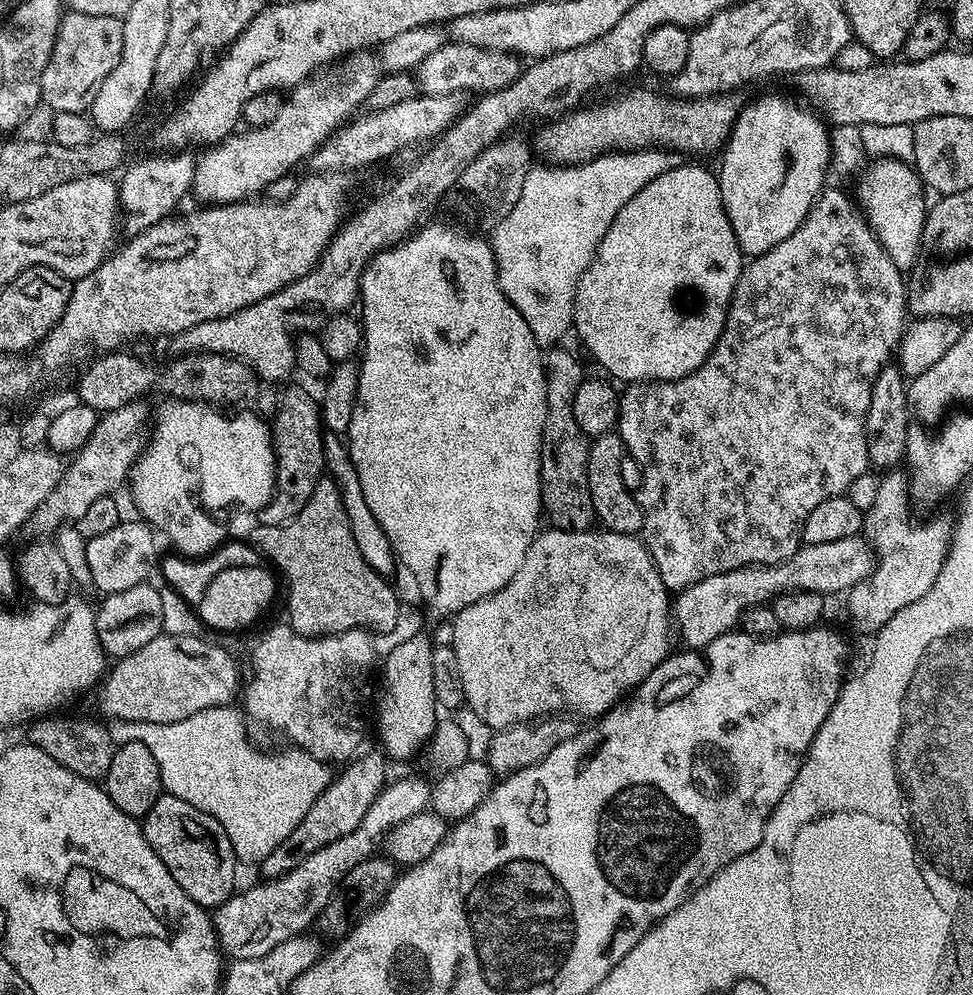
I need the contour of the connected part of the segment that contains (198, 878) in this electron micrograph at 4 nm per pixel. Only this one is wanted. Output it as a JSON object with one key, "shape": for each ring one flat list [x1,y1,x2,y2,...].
{"shape":[[161,794,158,802,154,802,142,818,142,827,146,842,150,842,150,850,162,858,162,866,174,874,174,882,178,882,194,902,215,910,237,891,238,861,234,846,230,846,226,830,217,820,210,818,210,814,190,806,190,802,182,802,182,798]]}

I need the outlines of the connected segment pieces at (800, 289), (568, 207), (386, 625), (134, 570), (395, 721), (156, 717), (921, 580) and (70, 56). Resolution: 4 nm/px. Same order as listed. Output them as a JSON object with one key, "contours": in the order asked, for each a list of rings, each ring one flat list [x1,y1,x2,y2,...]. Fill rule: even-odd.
{"contours":[[[825,186,790,238,778,242,778,246,769,252,763,252,761,256,745,263,744,273,736,283,732,303,728,306,722,334,698,370,677,380,632,382,625,387,628,388,625,392,619,393,618,435,627,455,631,459,633,456,641,468,638,499,644,519,642,543,648,549,662,582,670,590,689,588,694,582,702,582,702,578,710,578,714,574,726,574,730,570,753,566,775,566,790,559,802,547,800,535,806,518,810,518,810,510,826,502,826,498,845,495,854,478,869,471,866,410,870,410,870,390,881,368,889,363,891,356,888,355,891,352,893,355,899,349,910,313,905,273,894,266,864,219,857,201,849,193,848,196,840,188]],[[638,148,635,152,611,151,596,156,585,164,561,164,559,166,533,166,528,169,526,182,522,182,522,194,514,205,514,210,498,222,498,226,490,233,492,253,496,259,496,273,502,294,526,318,526,326,530,326,530,334,541,346,556,346,567,332,574,328,572,315,576,305,576,287,586,274,590,262,596,257,602,238,606,238,606,230,614,222,618,210,638,194,658,174,666,174,666,170,676,168,682,163,681,157,671,150,662,148]],[[322,478,319,482,317,482,317,484,314,486,314,494,310,494,310,502,306,502,306,506,302,506,302,514,298,514,290,522,286,522,285,524,279,524,278,526,266,526,265,524,257,523,255,527,256,529,253,530,252,537,250,537,250,543,253,548,263,553,263,555,267,557,267,559,269,556,269,558,272,559,278,567,280,567,281,573,279,572,279,575,282,577,282,580,282,575,284,575,284,580,286,583,288,583,288,617,286,617,286,620,290,627,293,628,293,630,296,631,298,634,302,634,303,636,331,636,334,632,345,632,346,630,350,630,351,628,363,628,365,630,371,630,373,633,378,633,385,632,386,630,391,630,392,627,396,625,398,619,398,610,400,609,400,605,402,603,401,597,396,597,395,590,392,589,390,585,388,585,389,581,385,579,385,577,379,576,379,574,376,573,370,565,368,565,368,563,366,562,366,558,362,558,362,550,358,550,358,542,354,542,354,533,350,531,350,518,346,514,346,510,342,510,342,498,338,494,338,486,334,486,334,482,332,480]],[[133,518,133,520,125,519,107,534,87,540,86,566,90,566,90,576,95,591,107,594,118,590,130,590,130,586,145,583,152,575,158,560,155,539,157,540,157,537,149,525,139,518]],[[421,634,394,646,394,650,390,650,390,654,382,660,382,664,388,668,408,668,411,664,423,666,416,677,400,672,397,676,384,676,380,680,380,701,377,704,375,701,374,704,376,728,380,731,379,747,396,760,410,759,420,747,423,749,431,741,432,734,436,731,438,705,434,698,434,669,428,664,434,644,426,637,427,635],[392,703,396,703,393,708]],[[163,634,150,638,142,650,126,654,107,669,102,683,95,689,96,708,109,721,182,722,190,714,207,708,222,708,237,699,242,688,242,672,236,660,220,644,182,634]],[[900,470,885,471,880,476,878,498,874,498,874,506,864,513,862,529,863,539,872,545,874,567,871,574,846,594,848,616,860,632,879,632,898,610,910,606,910,602,918,602,918,598,934,586,934,578,938,578,946,562,948,548,952,545,953,521,936,516,915,524,911,507,908,476]],[[65,11,54,42,54,54,50,54,50,62,42,74,40,99,52,107,53,113,87,113,91,109,98,90,102,90,102,82,110,78,110,70,122,58,123,25,123,19,118,16]]]}

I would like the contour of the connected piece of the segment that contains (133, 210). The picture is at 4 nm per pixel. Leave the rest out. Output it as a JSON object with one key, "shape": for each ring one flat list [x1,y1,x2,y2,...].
{"shape":[[181,150,171,154,156,154,160,156,148,156,137,164,129,163,123,169,119,177,118,187,120,190,120,211,122,213,123,227,129,228,129,233,145,232,150,226,154,226,160,220,169,219,177,211,176,203,185,195,191,193,194,174,196,173,197,157,191,151]]}

